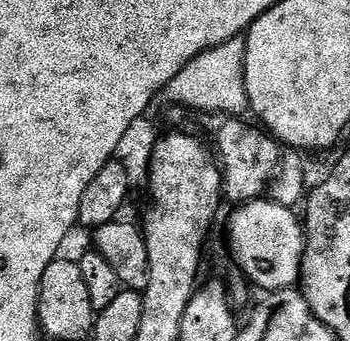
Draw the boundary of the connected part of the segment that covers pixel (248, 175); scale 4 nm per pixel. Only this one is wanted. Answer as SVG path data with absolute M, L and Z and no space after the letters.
M222 117L213 130L212 149L221 168L221 189L233 204L256 202L268 191L283 157L276 138L256 125L248 126L240 117Z

